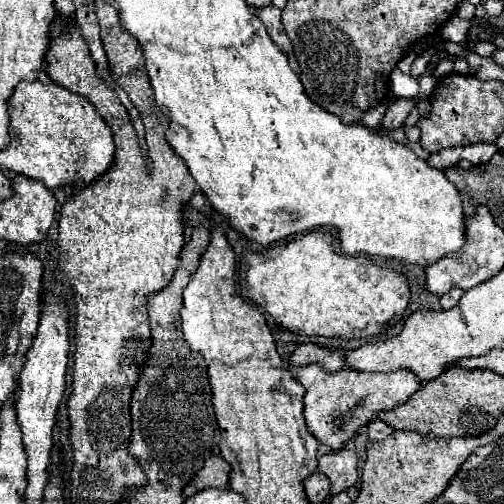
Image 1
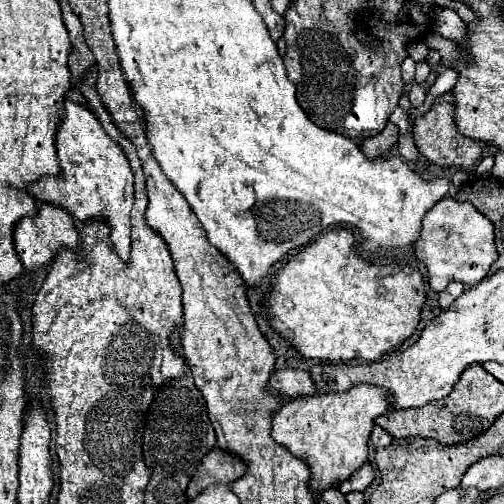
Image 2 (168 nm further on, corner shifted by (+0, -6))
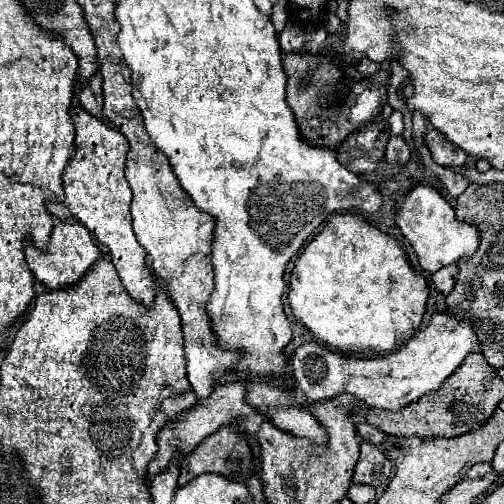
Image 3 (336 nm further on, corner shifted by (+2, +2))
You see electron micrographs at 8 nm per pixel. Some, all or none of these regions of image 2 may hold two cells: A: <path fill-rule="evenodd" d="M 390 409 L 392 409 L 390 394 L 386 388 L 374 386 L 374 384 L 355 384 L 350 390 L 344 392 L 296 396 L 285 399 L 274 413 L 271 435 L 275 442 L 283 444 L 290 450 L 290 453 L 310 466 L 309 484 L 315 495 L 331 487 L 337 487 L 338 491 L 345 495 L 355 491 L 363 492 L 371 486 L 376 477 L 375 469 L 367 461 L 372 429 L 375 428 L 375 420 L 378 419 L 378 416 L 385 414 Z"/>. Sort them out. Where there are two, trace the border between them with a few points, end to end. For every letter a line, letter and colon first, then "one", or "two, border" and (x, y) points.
A: two, border (367, 461), (351, 474), (337, 486)

